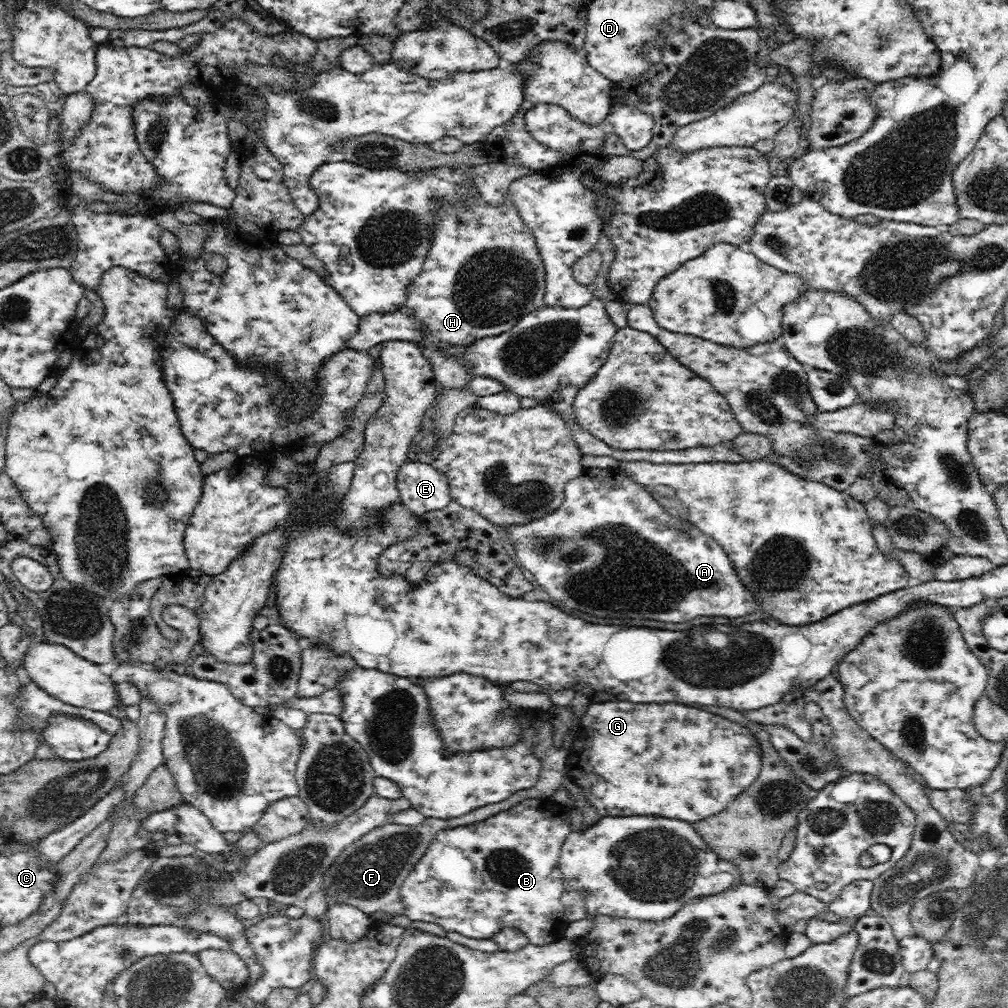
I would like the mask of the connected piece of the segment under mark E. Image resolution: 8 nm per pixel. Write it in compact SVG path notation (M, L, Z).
M404 463L397 472L396 486L401 503L416 516L442 510L451 499L446 475L430 463Z

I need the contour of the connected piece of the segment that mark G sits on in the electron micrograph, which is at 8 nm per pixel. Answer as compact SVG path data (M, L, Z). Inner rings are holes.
M590 702L586 714L580 720L579 726L575 729L572 739L572 746L568 750L565 768L567 776L585 792L590 804L596 807L599 816L632 816L632 814L652 814L652 816L664 816L664 818L680 818L686 822L704 820L710 814L722 812L736 796L748 791L759 772L761 771L762 745L756 737L757 727L752 725L742 726L738 722L732 722L724 716L716 716L708 710L684 706L684 704L632 704L632 702Z

